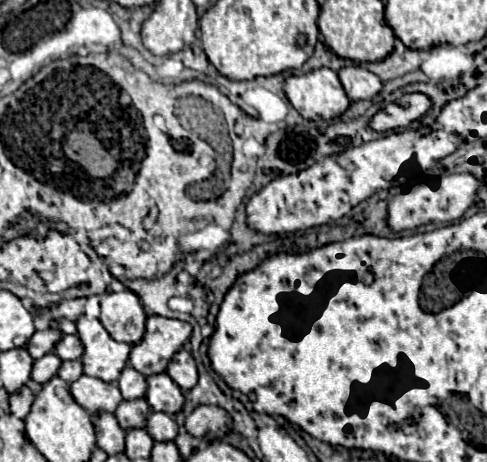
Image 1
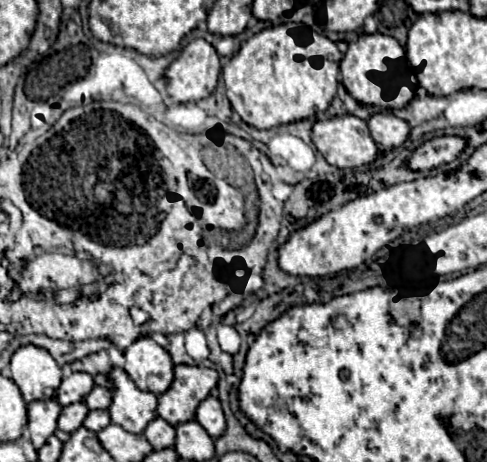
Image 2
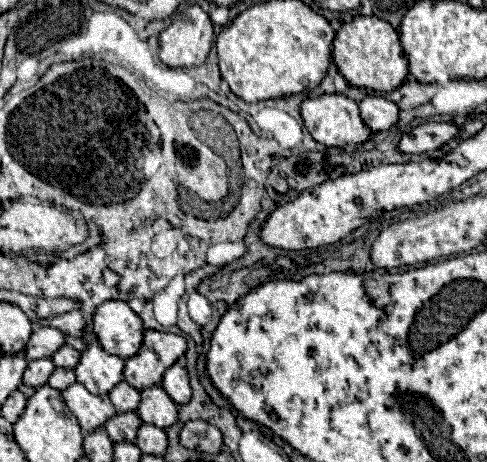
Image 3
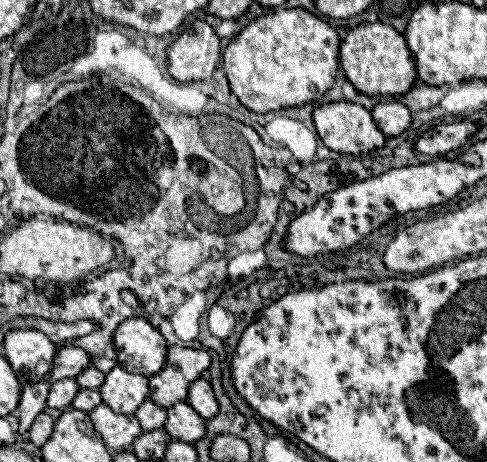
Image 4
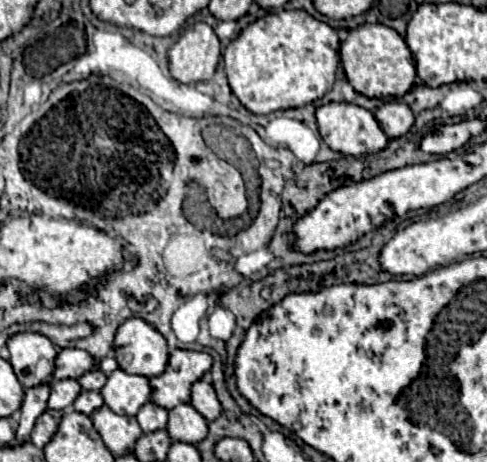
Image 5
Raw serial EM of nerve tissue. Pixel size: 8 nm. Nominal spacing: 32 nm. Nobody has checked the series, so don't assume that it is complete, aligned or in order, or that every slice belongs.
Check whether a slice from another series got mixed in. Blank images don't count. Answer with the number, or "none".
none

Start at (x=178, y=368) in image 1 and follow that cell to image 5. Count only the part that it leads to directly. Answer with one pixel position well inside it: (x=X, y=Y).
(x=204, y=400)

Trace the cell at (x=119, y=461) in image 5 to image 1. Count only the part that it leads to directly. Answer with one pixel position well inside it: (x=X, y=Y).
(x=110, y=439)

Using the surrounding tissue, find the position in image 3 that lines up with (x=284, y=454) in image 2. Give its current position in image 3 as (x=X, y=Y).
(x=244, y=426)

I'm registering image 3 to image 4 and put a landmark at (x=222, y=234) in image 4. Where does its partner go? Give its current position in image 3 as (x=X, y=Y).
(x=206, y=222)

